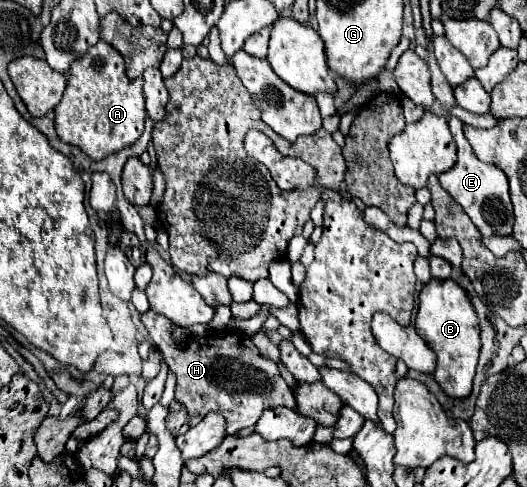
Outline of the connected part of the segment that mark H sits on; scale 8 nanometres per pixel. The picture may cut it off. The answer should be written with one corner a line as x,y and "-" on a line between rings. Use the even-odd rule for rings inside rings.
148,310
140,320
146,326
152,344
160,350
170,372
176,376
176,400
186,406
190,426
198,424
208,412
220,412
226,418
226,434
236,434
242,428
254,426
266,408
296,406
288,384
278,374
276,362
260,356
256,346
252,346
250,336
242,332
218,334
212,340
188,336
184,346
180,346
172,336
174,326
168,318

